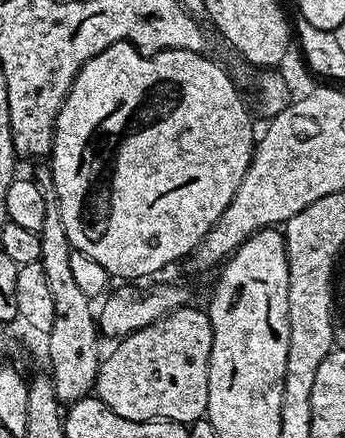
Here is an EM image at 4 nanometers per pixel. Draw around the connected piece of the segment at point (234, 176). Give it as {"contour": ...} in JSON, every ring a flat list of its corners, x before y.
{"contour":[[126,41,116,43,103,53,91,57,79,69,63,105,59,109,57,124,53,130,53,150,51,166,53,168,53,184,57,190,57,206,61,208,61,220,67,229,69,244,75,251,87,253,94,261,99,261,103,269,111,277,117,275,121,281,141,281,144,275,164,272,168,263,177,263,193,254,193,250,207,237,211,225,223,217,223,209,231,205,231,197,235,197,235,189,239,189,239,181,247,173,251,165,255,146,255,131,249,120,249,111,233,84,233,79,217,63,208,59,208,54,200,51,187,51,184,47,171,47,167,51,157,51,147,55,137,50,132,43]]}

